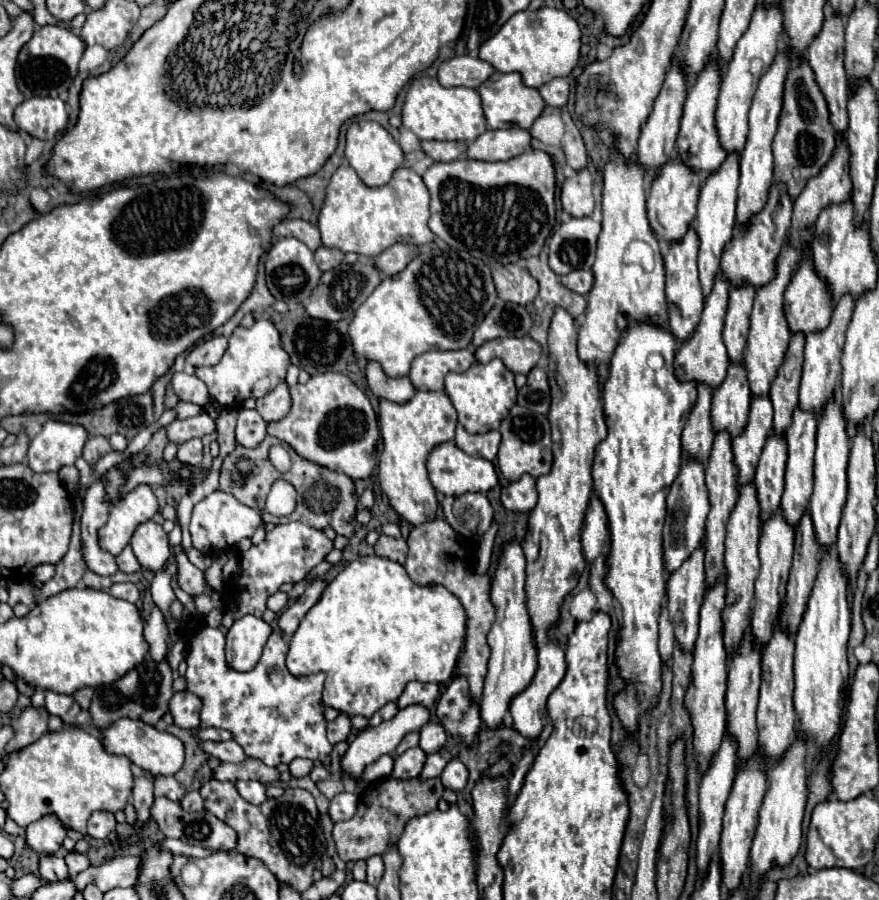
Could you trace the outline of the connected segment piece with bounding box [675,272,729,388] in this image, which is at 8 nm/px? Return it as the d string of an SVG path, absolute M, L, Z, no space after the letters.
M717 272L713 288L711 288L709 296L705 296L705 300L703 300L703 312L701 312L701 320L699 320L695 332L687 340L683 340L677 350L677 356L675 356L677 378L703 382L703 384L709 384L711 388L717 388L717 384L721 384L721 380L725 378L725 372L729 366L729 356L727 356L725 344L721 340L721 332L723 332L723 320L725 320L725 312L727 312L727 300L729 300L729 282L723 278L723 272Z

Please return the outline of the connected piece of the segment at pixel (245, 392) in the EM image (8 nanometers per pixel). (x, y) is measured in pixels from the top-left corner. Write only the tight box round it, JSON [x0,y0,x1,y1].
[195,318,291,410]

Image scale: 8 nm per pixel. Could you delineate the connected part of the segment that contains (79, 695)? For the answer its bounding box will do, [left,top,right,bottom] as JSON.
[73,688,93,710]

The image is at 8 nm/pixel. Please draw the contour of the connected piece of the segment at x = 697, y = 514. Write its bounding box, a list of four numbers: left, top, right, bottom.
[663,458,709,572]

